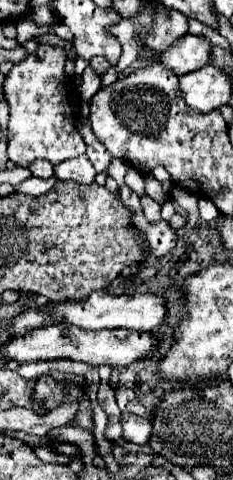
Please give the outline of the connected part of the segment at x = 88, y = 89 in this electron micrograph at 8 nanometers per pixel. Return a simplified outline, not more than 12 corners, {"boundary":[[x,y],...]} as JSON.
{"boundary":[[90,66],[82,74],[82,100],[90,98],[100,88],[100,76]]}

